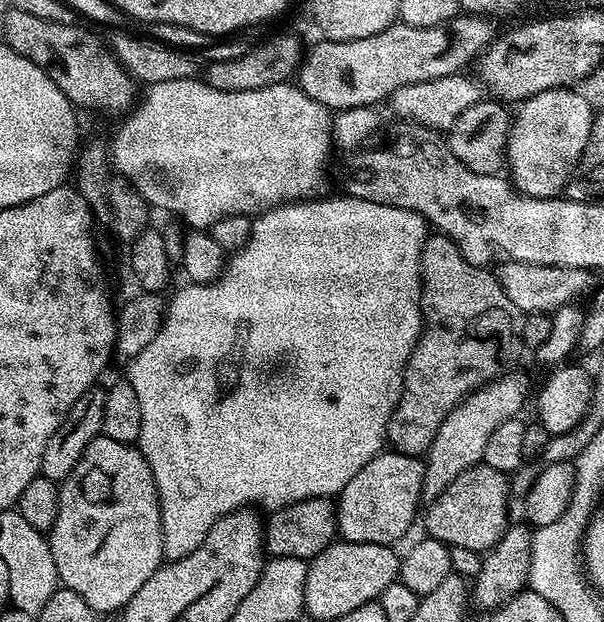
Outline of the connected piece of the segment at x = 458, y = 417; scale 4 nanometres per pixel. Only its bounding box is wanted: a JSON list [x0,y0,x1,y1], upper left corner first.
[421,371,530,503]

